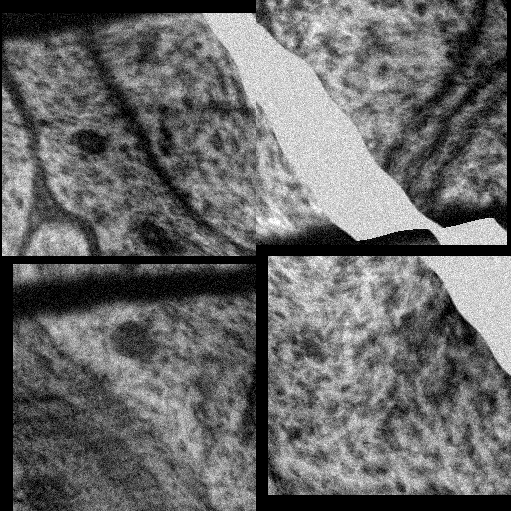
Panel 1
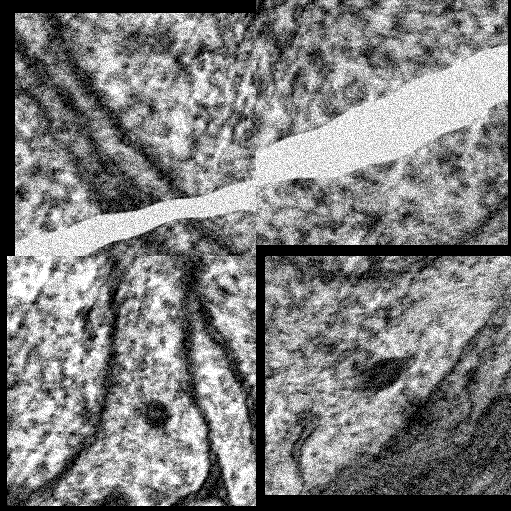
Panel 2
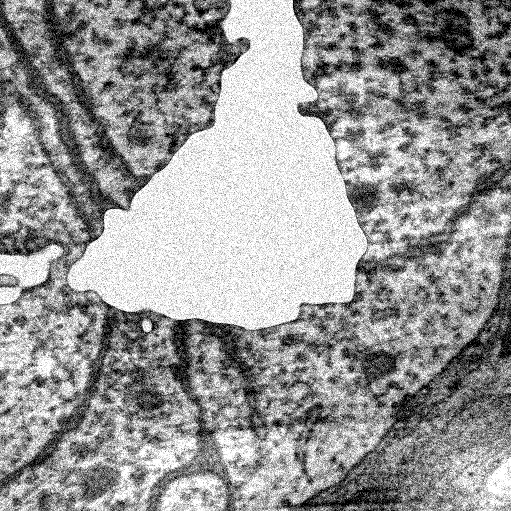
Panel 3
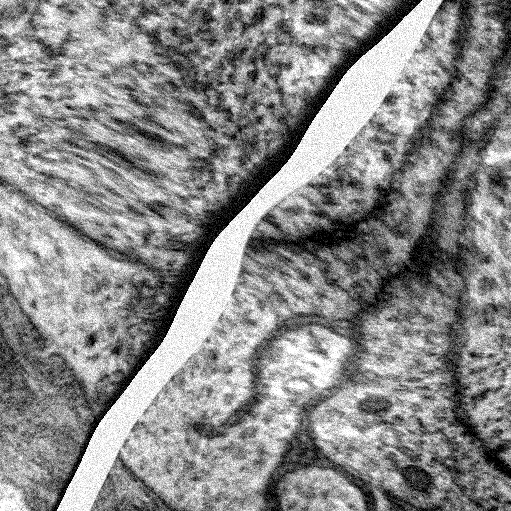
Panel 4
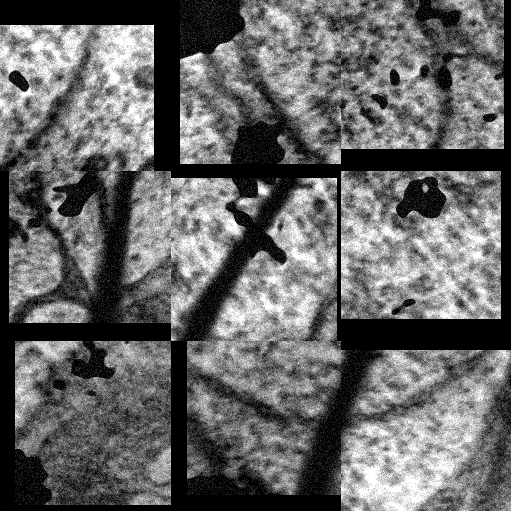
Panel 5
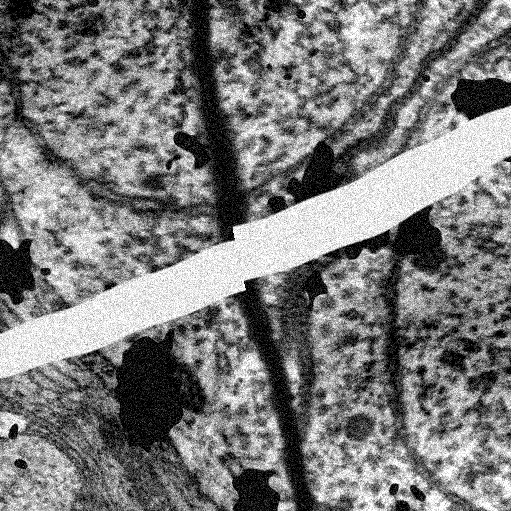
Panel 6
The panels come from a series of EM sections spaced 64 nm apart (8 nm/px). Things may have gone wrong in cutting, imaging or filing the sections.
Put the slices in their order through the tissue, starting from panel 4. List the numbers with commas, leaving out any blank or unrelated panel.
4, 5, 3, 2, 1, 6

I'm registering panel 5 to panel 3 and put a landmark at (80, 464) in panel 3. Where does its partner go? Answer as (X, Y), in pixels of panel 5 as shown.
(74, 155)

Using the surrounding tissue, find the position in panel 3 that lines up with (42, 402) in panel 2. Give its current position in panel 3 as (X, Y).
(31, 389)

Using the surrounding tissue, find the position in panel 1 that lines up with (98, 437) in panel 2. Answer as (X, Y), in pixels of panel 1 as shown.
(155, 167)

